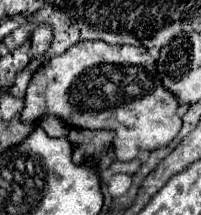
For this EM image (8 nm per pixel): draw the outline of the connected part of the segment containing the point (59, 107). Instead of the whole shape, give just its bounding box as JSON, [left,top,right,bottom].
[20,42,180,160]

